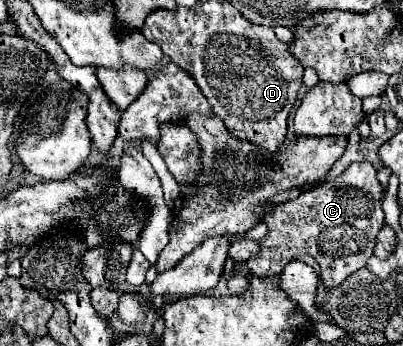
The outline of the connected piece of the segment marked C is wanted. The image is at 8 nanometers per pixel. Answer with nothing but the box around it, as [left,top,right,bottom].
[247,162,385,288]

